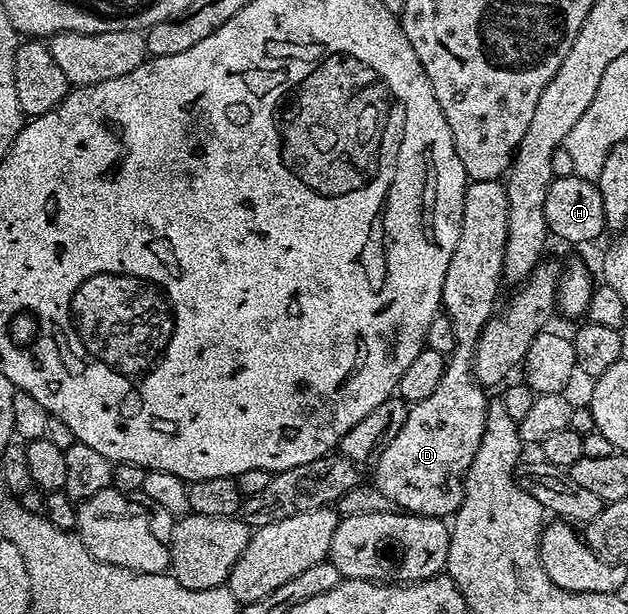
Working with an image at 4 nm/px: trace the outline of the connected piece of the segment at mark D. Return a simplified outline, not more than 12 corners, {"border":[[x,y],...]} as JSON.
{"border":[[467,182],[440,385],[378,452],[374,486],[450,517],[480,449],[474,346],[504,287],[508,197]]}

